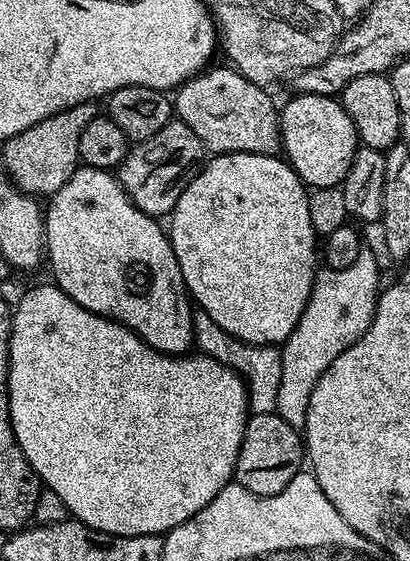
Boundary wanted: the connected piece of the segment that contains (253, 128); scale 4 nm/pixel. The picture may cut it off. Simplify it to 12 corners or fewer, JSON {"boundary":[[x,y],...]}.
{"boundary":[[232,65],[176,88],[206,152],[277,155],[278,104]]}

